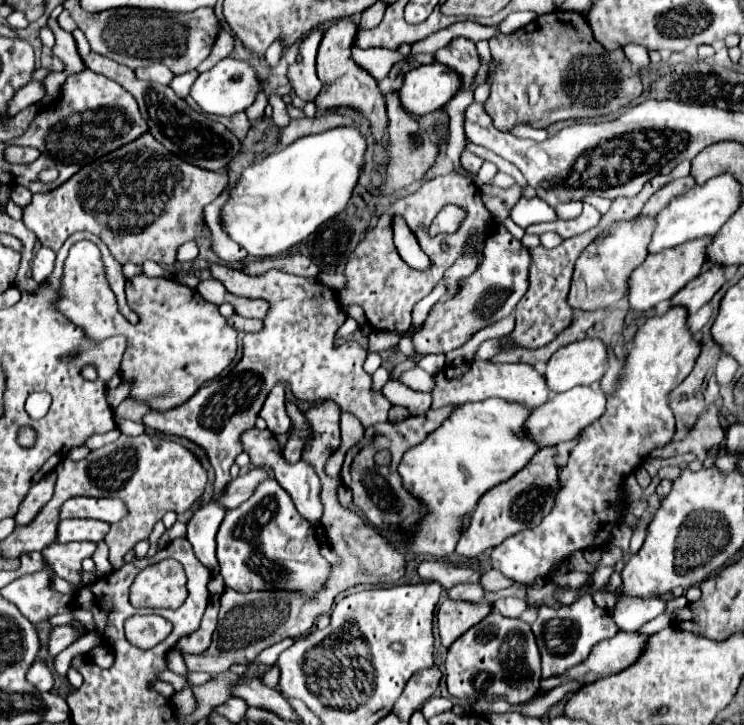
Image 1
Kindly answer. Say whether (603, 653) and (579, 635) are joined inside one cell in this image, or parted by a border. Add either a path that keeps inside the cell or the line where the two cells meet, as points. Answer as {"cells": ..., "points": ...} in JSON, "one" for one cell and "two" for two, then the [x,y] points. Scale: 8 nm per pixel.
{"cells":"two","points":[[541,679],[562,677],[570,668],[584,663],[584,660],[587,660],[588,656],[591,655],[596,644],[615,636],[619,631]]}

